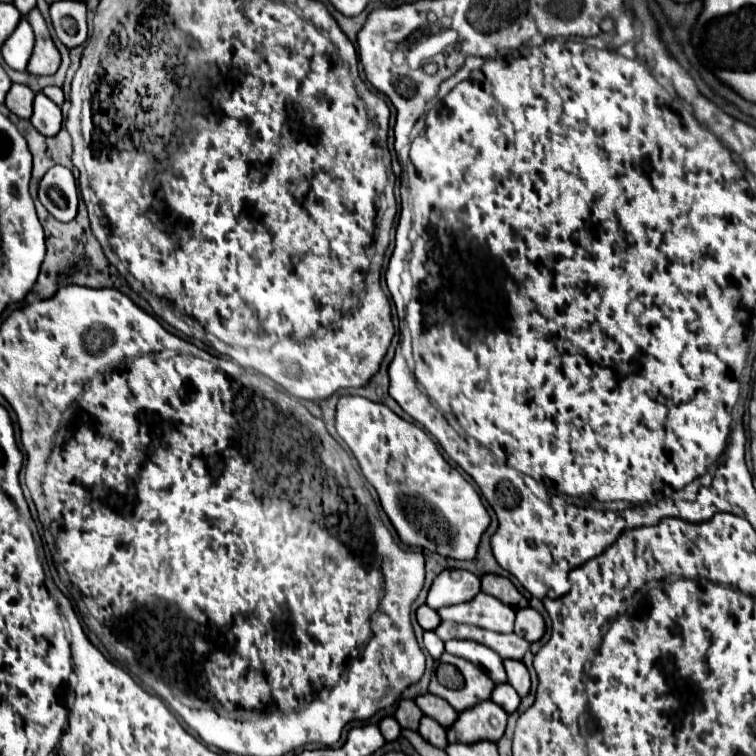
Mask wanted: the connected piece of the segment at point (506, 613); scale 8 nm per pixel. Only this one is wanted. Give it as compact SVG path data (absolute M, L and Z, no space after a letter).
M476 594L474 600L458 604L458 606L446 606L438 610L442 620L458 622L458 624L470 624L484 630L508 634L514 630L514 608L502 604L490 594Z

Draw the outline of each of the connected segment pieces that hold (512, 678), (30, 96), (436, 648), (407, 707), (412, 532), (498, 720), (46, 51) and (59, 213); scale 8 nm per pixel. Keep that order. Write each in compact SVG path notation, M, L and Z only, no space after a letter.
M504 660L504 666L510 686L518 692L518 696L524 698L530 692L530 674L526 666L520 660Z
M12 84L12 88L6 94L8 110L20 118L32 116L32 102L34 102L34 92L24 84Z
M432 630L424 632L424 646L426 646L426 650L432 654L434 660L438 660L438 658L442 656L442 652L444 652L444 642L442 642Z
M400 700L398 708L396 708L396 714L394 714L394 718L398 720L398 724L402 728L408 728L408 730L418 730L418 724L420 724L422 716L424 714L416 706L414 700Z
M340 396L336 406L336 432L352 450L364 478L376 488L380 506L388 514L400 540L454 560L474 560L482 534L490 526L490 514L484 508L474 486L452 468L440 454L436 442L418 426L396 416L388 406L362 396Z
M492 700L480 702L458 714L458 720L448 728L448 742L498 742L506 730L506 718L508 714Z
M34 8L30 14L28 14L28 22L34 30L34 38L36 38L36 44L34 44L34 52L32 52L32 58L26 66L26 72L30 74L36 74L36 76L44 76L44 74L56 74L58 66L60 66L60 52L56 50L52 38L50 38L50 32L48 32L48 26L40 14L38 8Z
M54 166L44 174L38 186L38 200L60 222L70 222L78 210L78 186L72 172Z

